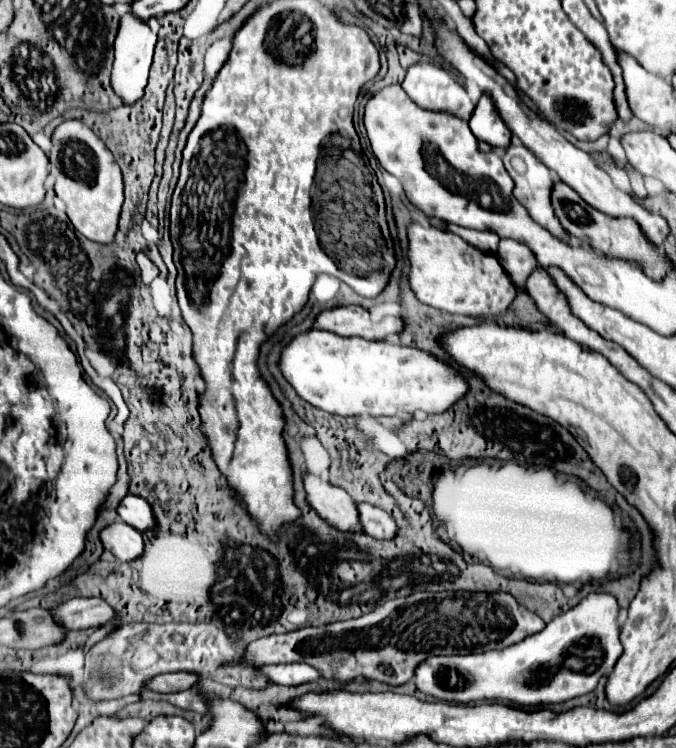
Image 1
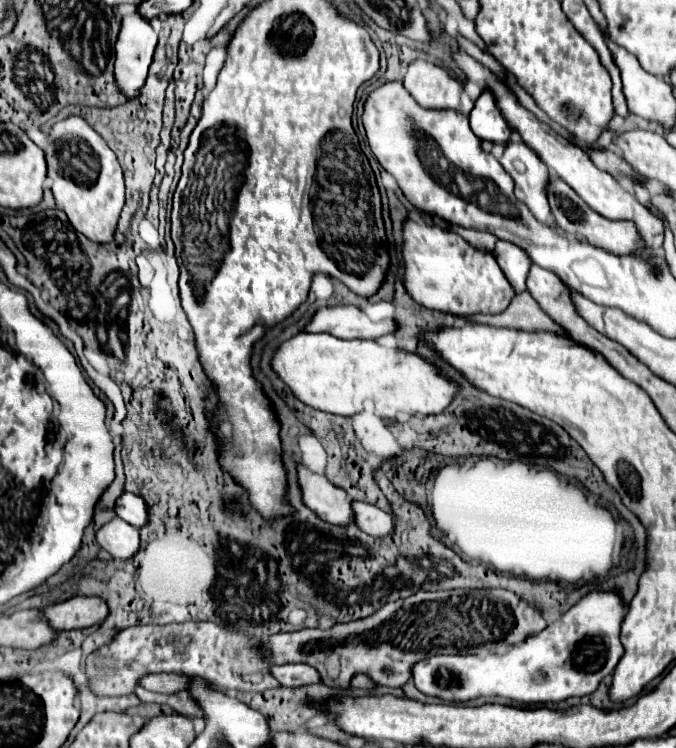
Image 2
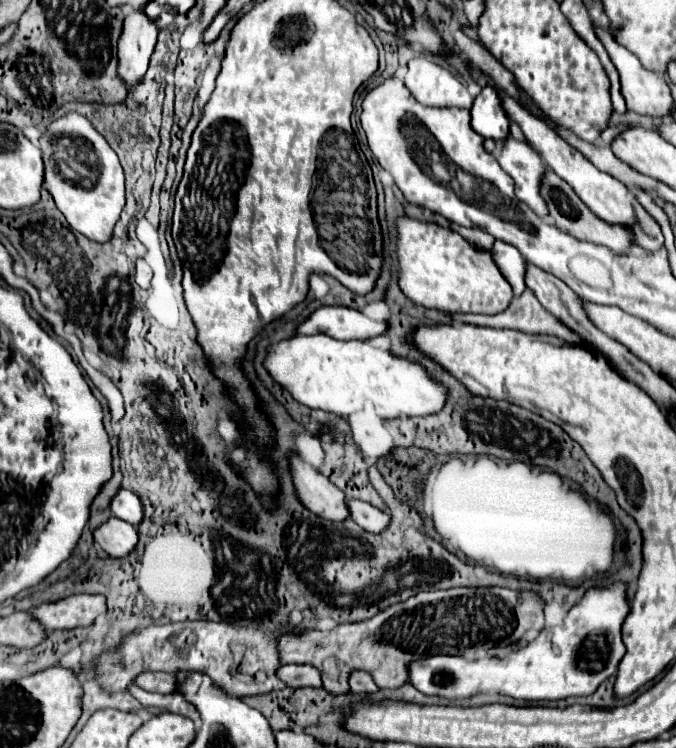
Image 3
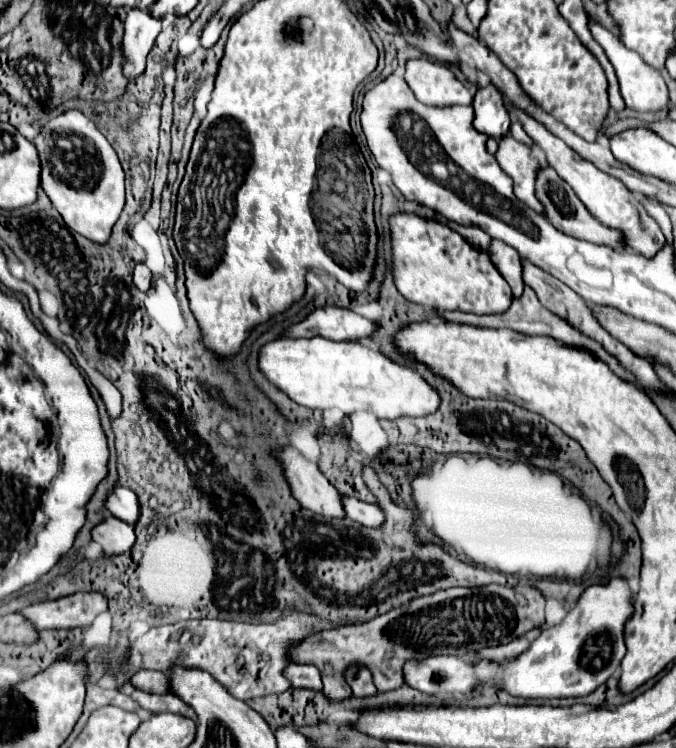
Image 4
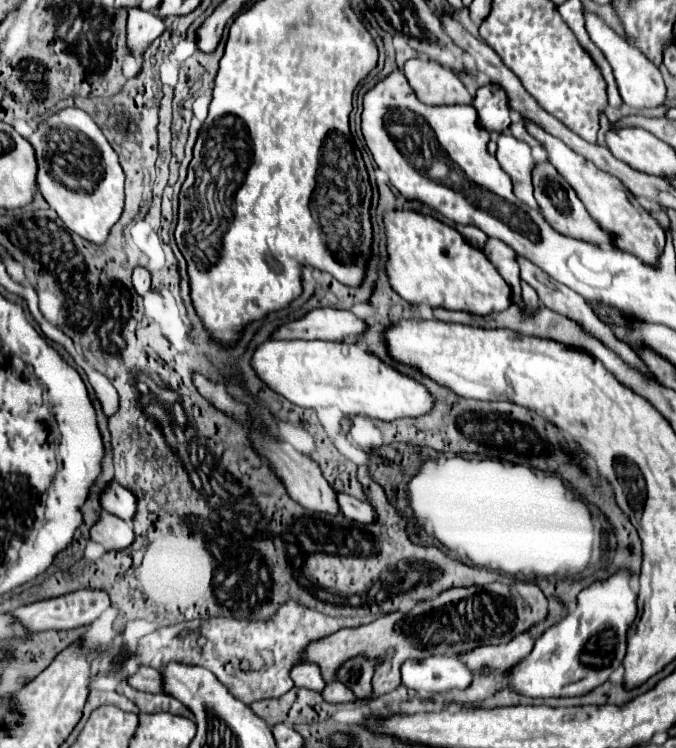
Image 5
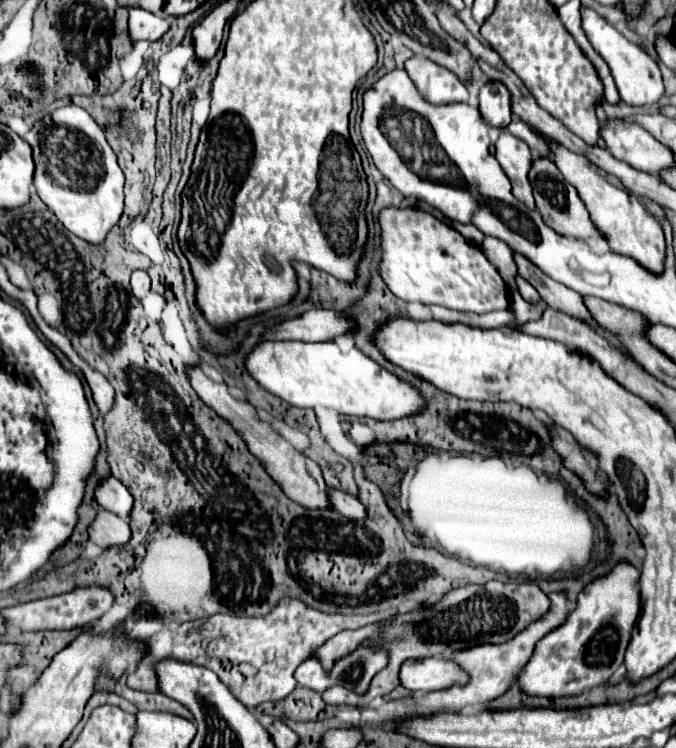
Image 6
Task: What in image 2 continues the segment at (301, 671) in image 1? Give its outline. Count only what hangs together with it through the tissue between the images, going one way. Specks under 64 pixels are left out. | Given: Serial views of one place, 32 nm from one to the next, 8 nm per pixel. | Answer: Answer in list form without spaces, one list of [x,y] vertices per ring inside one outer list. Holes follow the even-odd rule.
[[[284,664],[272,668],[272,674],[276,680],[280,680],[282,686],[308,686],[308,684],[320,684],[320,674],[316,668],[308,664]]]

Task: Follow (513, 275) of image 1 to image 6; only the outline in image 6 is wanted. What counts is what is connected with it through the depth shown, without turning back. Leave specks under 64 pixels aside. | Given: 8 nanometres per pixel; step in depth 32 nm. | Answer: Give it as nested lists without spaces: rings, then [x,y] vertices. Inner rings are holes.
[[[486,236],[482,240],[482,252],[496,266],[496,270],[502,276],[502,280],[508,284],[508,290],[510,292],[516,292],[516,284],[514,284],[516,264],[512,260],[512,250],[508,248],[508,244],[504,244],[502,240],[496,240],[492,236]]]

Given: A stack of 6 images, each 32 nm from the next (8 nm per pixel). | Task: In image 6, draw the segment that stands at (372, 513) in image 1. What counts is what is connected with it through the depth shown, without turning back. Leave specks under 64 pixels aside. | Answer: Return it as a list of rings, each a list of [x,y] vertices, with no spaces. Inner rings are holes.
[[[328,488],[328,500],[332,504],[332,508],[340,514],[346,514],[348,518],[358,520],[360,516],[364,516],[364,506],[350,494],[344,494],[336,488]]]

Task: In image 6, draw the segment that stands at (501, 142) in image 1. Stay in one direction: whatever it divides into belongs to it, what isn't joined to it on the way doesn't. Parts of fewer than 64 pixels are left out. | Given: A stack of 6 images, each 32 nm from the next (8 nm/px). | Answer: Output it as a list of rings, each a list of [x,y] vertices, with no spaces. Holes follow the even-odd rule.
[[[486,82],[480,90],[480,114],[494,128],[506,128],[510,124],[510,92],[502,82]]]

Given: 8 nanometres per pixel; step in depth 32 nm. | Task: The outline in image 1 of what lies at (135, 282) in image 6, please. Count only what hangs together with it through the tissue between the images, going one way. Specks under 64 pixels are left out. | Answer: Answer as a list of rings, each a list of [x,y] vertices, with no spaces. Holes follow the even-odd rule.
[[[140,252],[140,254],[136,256],[136,262],[138,262],[138,266],[140,266],[140,278],[142,278],[142,282],[148,286],[148,284],[154,280],[154,276],[158,274],[158,268],[150,262],[150,258],[148,258],[144,252]]]

